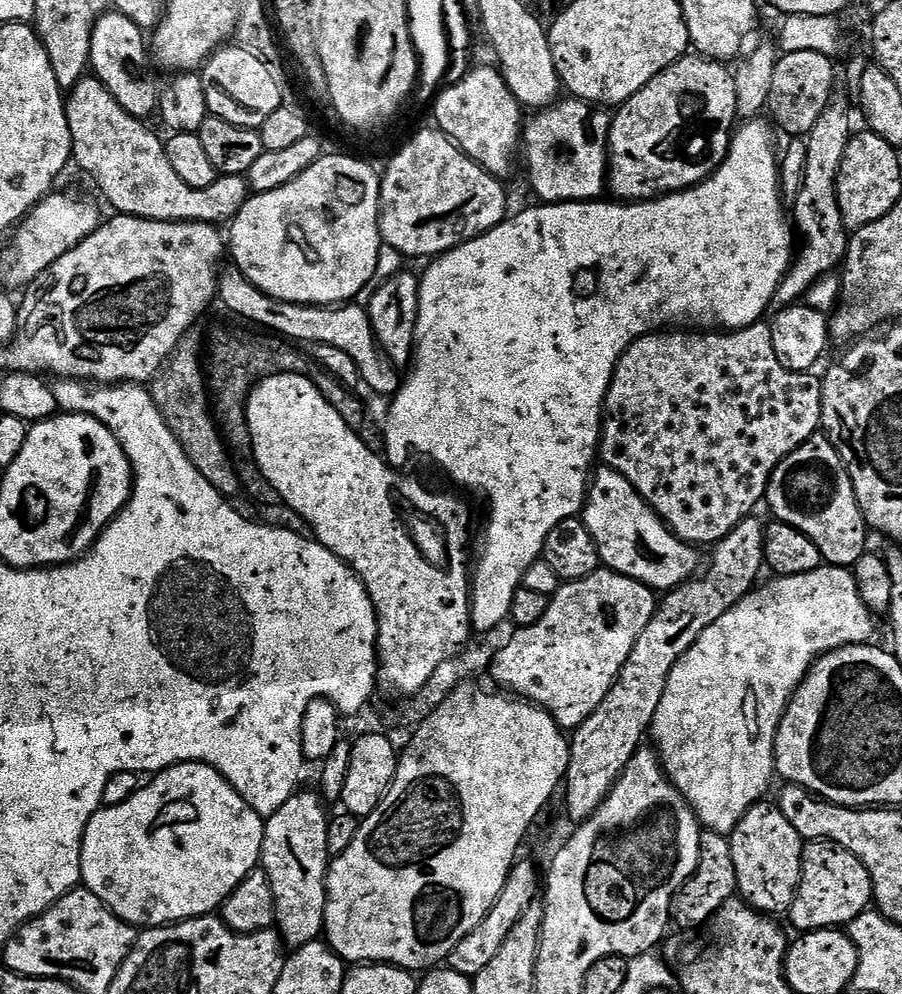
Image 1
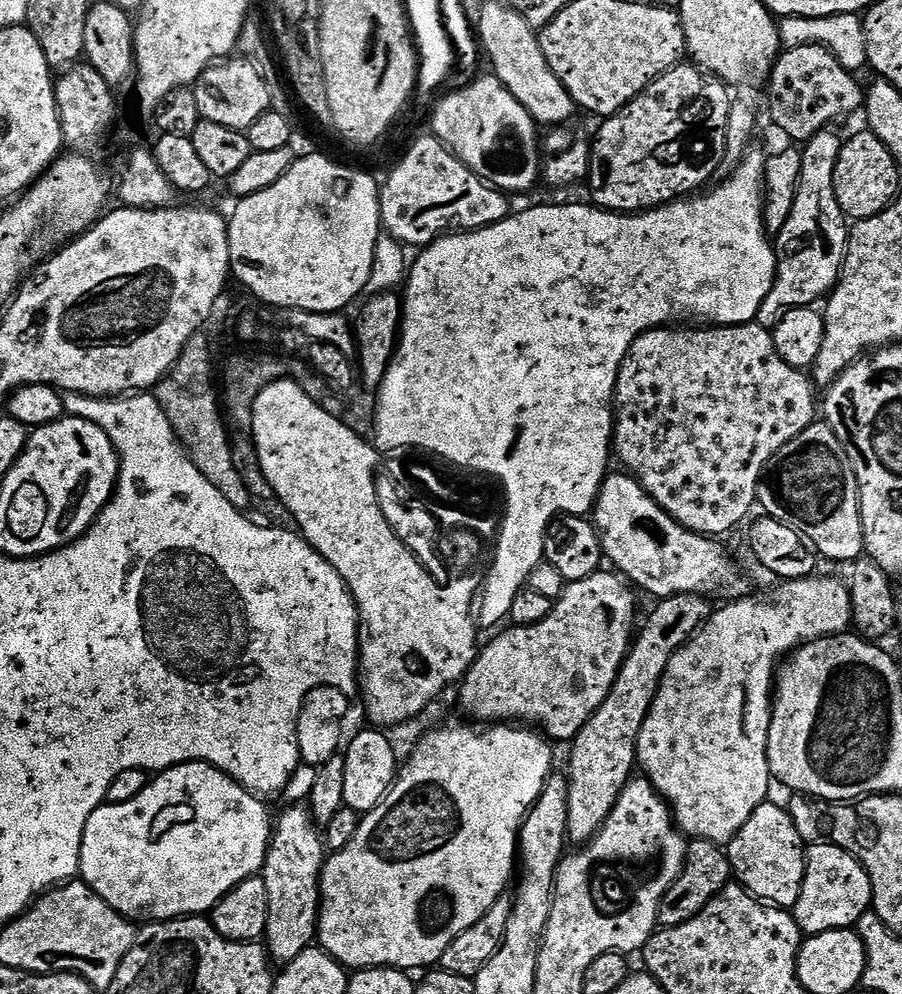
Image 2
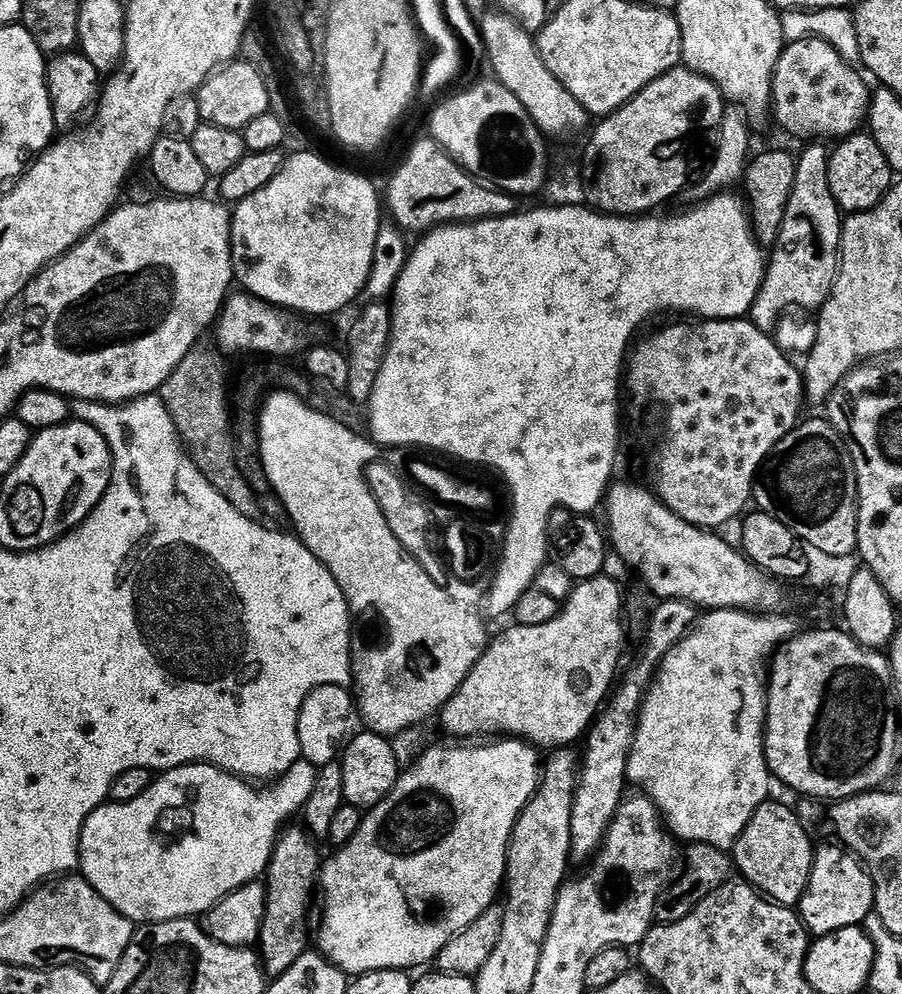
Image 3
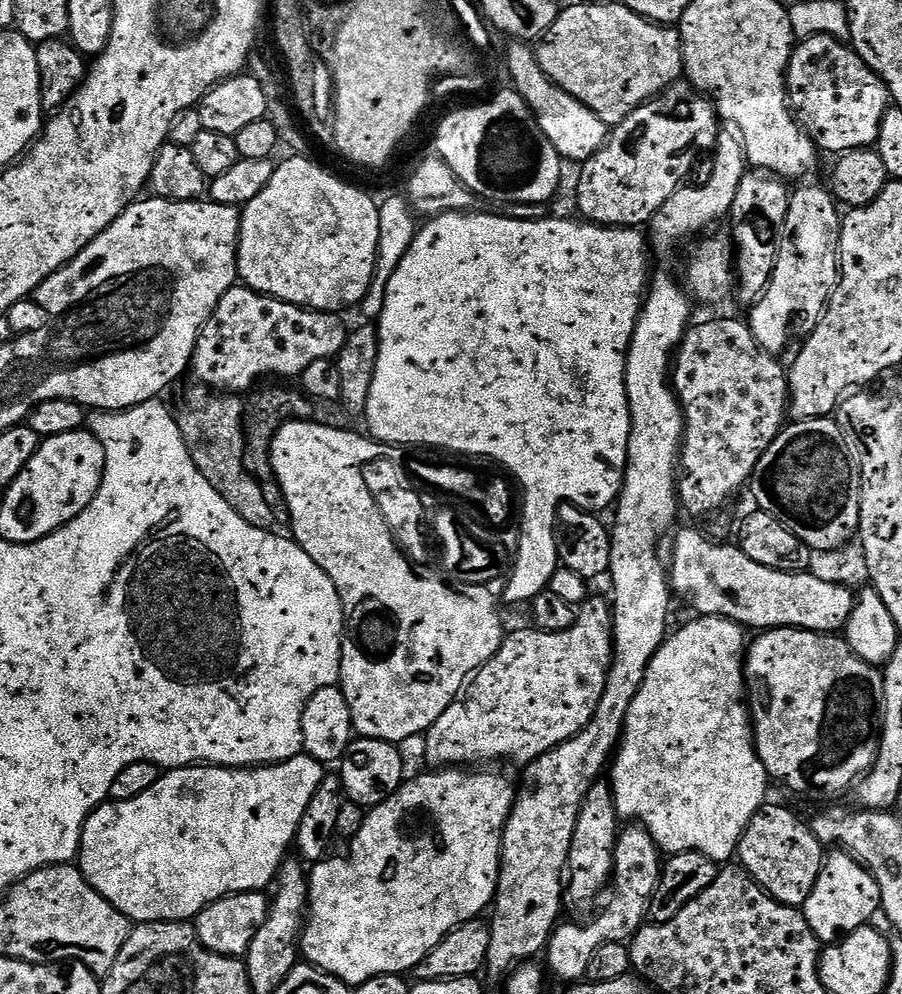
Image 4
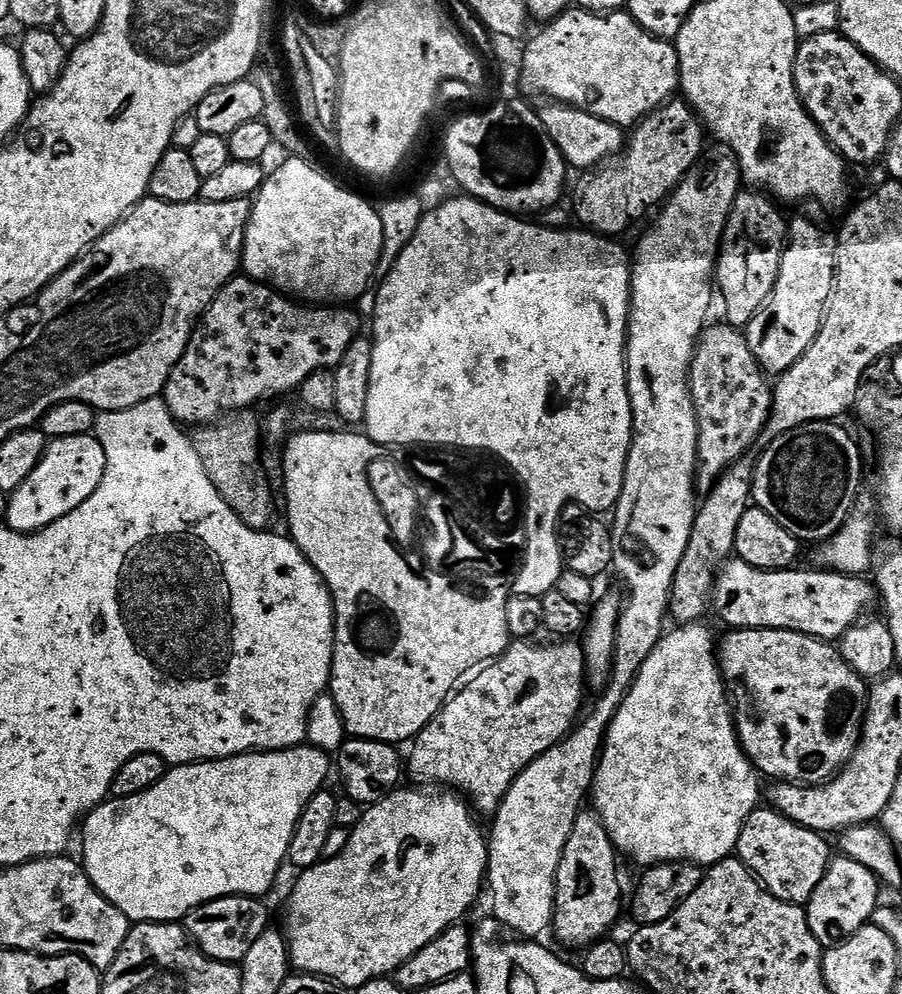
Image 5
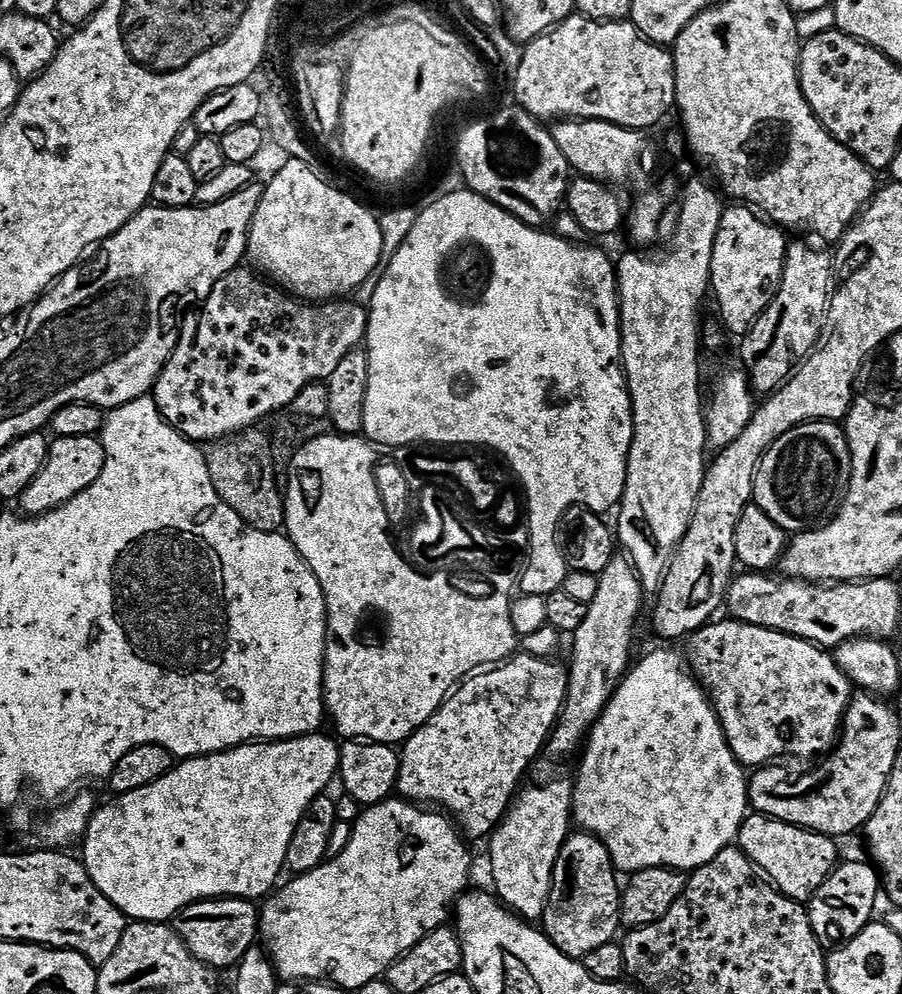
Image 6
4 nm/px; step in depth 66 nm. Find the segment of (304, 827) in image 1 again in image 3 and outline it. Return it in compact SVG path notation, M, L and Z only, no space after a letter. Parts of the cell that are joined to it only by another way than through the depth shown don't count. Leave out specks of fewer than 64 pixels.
M285 831L281 835L272 851L272 860L268 863L266 914L258 941L260 963L268 978L286 974L286 970L290 970L290 966L294 966L294 962L298 962L298 958L302 958L310 948L308 907L312 904L312 891L315 893L318 888L322 856L316 853L317 845L307 831L299 831Z

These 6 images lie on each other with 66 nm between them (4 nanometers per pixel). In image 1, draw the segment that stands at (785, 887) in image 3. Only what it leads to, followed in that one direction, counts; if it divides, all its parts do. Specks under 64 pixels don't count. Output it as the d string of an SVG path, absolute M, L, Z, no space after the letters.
M761 802L744 815L730 833L734 874L739 895L765 914L787 913L800 889L806 841L786 822L786 814L775 803Z

